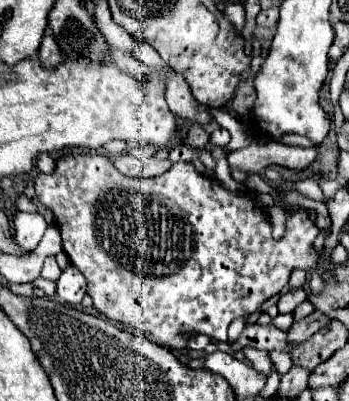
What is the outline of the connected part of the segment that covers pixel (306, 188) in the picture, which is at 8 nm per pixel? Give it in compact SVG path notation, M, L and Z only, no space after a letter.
M310 178L294 182L294 190L298 190L300 194L304 194L304 196L310 198L310 200L322 200L322 198L324 198L318 182L316 182L316 180L310 180Z

